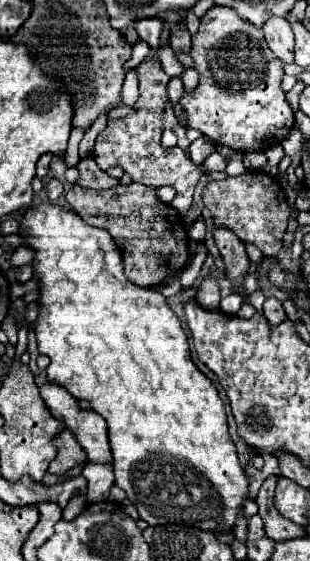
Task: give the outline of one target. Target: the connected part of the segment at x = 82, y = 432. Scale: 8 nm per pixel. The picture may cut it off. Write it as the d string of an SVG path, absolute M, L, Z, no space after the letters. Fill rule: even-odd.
M52 382L40 386L40 396L46 402L50 414L54 418L60 418L60 422L66 424L68 430L76 436L80 446L86 450L90 462L112 462L106 422L98 414L80 408L78 400L72 394L68 394L62 386L56 386Z

